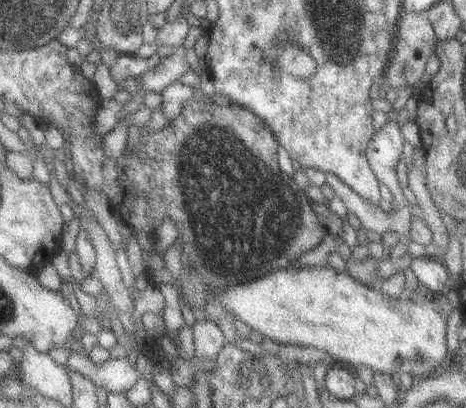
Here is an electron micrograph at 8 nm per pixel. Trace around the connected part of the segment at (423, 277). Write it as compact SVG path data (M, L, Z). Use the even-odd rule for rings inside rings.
M424 256L412 257L408 268L414 273L419 286L424 286L430 295L446 292L449 276L444 263L424 260Z

